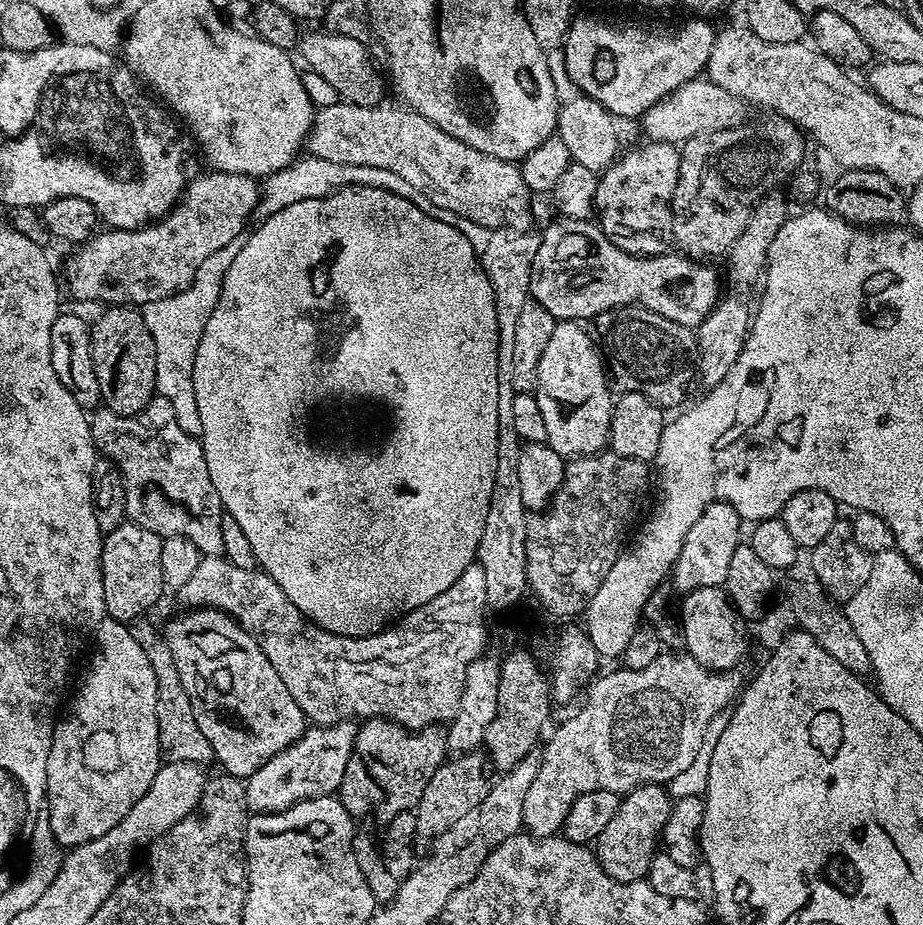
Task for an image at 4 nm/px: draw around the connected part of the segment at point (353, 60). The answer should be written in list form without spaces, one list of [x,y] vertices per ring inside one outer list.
[[[317,30],[299,37],[298,53],[305,60],[307,71],[326,78],[334,86],[339,99],[358,106],[376,106],[381,103],[380,95],[384,88],[380,85],[380,76],[376,73],[374,59],[369,45],[358,38],[342,38],[333,32]]]

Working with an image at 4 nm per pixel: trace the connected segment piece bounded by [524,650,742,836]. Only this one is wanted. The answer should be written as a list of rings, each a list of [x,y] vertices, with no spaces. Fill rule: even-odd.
[[[661,651],[658,658],[654,658],[654,662],[650,662],[650,666],[645,668],[625,668],[617,667],[617,672],[608,672],[597,675],[591,681],[590,687],[587,689],[588,697],[584,700],[584,705],[553,734],[543,745],[544,752],[539,755],[540,765],[538,766],[538,775],[534,778],[534,782],[530,786],[530,790],[526,794],[526,806],[524,807],[524,828],[533,836],[554,836],[563,829],[566,814],[570,814],[570,806],[574,806],[574,802],[578,797],[586,794],[590,790],[602,790],[603,788],[611,788],[613,792],[625,793],[632,792],[638,786],[643,784],[663,784],[667,785],[670,780],[678,777],[686,766],[694,761],[697,757],[700,747],[702,746],[702,738],[706,734],[706,726],[710,726],[710,718],[714,718],[714,714],[725,711],[739,697],[742,691],[742,680],[740,684],[739,671],[729,670],[727,672],[714,672],[712,669],[702,666],[696,659],[687,654],[673,654],[671,651]]]

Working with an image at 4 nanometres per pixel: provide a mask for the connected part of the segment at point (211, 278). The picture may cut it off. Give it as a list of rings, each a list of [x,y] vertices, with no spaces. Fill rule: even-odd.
[[[229,246],[210,254],[202,266],[194,274],[192,281],[180,292],[170,294],[158,302],[143,305],[146,330],[150,330],[150,338],[154,338],[154,354],[156,355],[156,395],[166,398],[178,418],[178,426],[186,430],[186,434],[200,437],[202,434],[202,418],[198,415],[198,398],[194,398],[194,358],[198,354],[198,342],[202,342],[202,330],[206,330],[206,322],[210,314],[214,314],[214,306],[218,306],[218,298],[222,294],[222,282],[230,262],[236,256],[236,248]]]

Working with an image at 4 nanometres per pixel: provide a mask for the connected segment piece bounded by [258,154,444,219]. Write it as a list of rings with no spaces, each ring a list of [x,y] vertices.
[[[311,154],[301,155],[287,167],[278,172],[272,172],[263,177],[260,187],[260,202],[258,212],[261,217],[272,216],[278,210],[286,206],[294,206],[294,202],[302,202],[310,198],[322,198],[334,194],[343,188],[353,188],[354,186],[374,186],[382,190],[390,190],[418,206],[426,214],[434,218],[443,219],[444,214],[436,204],[426,198],[426,194],[418,194],[410,182],[405,182],[398,174],[390,170],[382,170],[378,166],[350,166],[350,162],[326,162],[326,158],[318,158]]]

